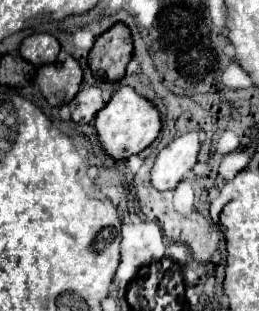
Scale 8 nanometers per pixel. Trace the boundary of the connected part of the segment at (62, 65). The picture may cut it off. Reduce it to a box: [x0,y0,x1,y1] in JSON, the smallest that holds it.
[36,56,82,106]

